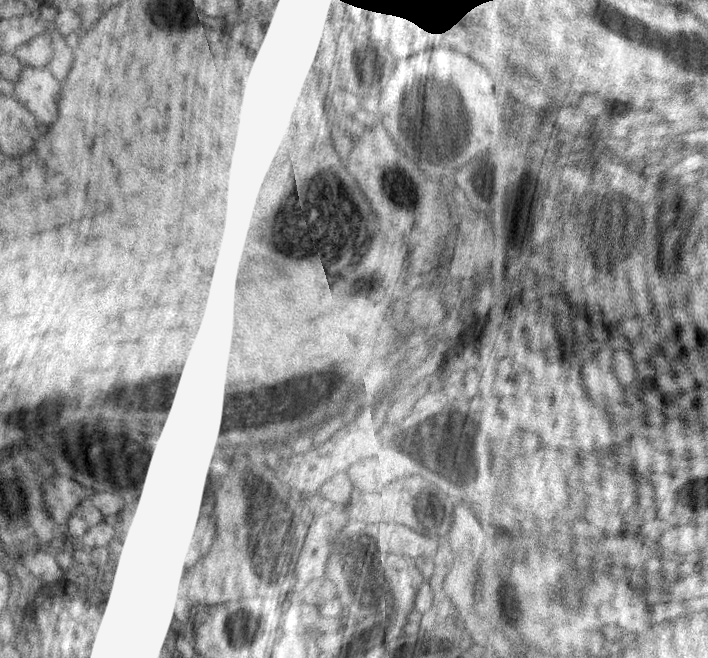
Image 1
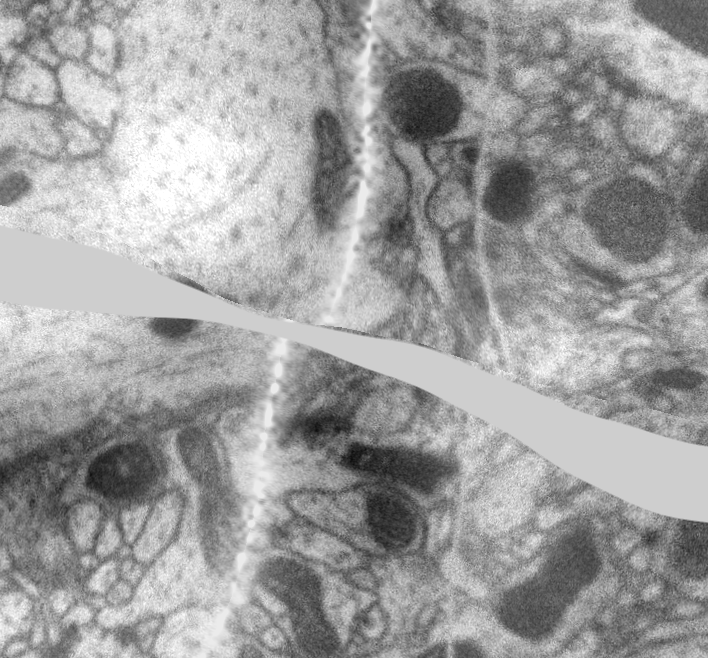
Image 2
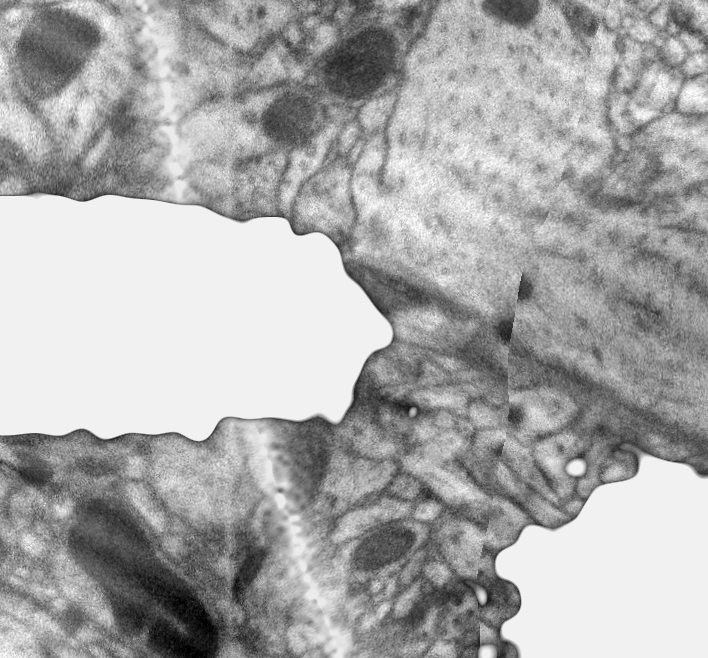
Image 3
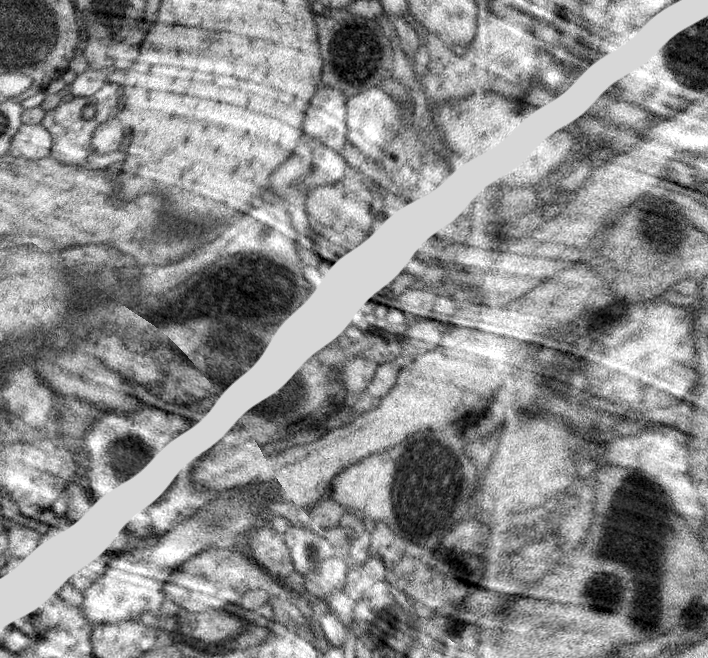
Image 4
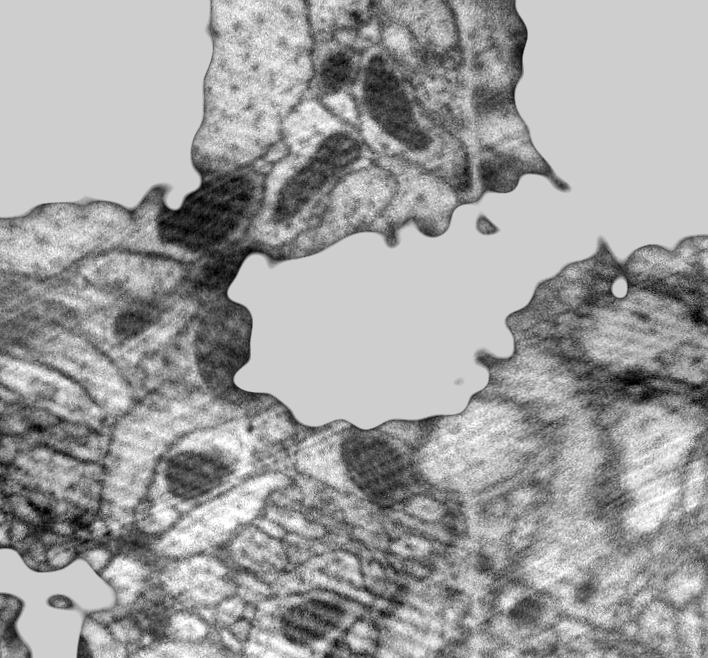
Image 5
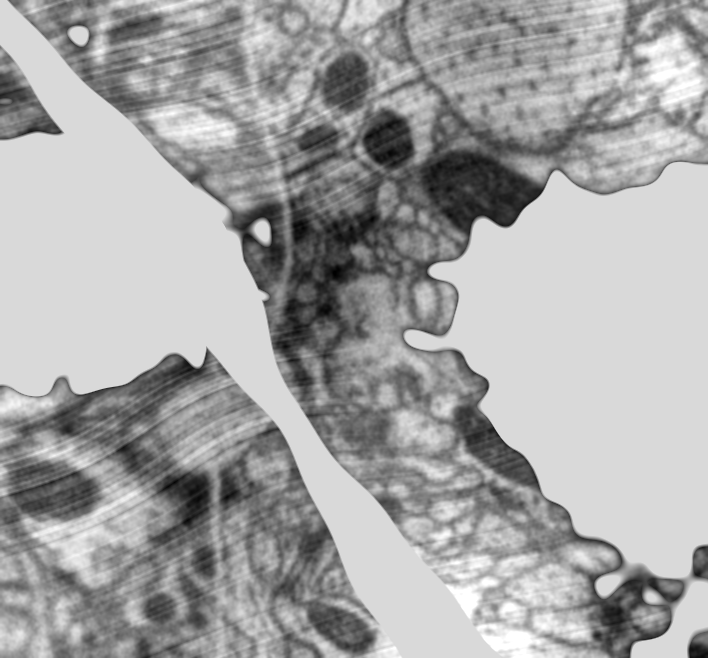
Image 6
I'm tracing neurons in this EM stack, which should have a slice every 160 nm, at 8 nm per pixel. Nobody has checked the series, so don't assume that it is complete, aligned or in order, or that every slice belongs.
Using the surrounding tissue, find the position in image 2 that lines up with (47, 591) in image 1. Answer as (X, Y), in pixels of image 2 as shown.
(68, 632)

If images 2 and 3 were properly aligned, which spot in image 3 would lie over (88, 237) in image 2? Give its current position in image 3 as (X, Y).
(607, 244)

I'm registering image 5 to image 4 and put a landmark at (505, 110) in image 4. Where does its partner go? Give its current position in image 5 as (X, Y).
(503, 104)

